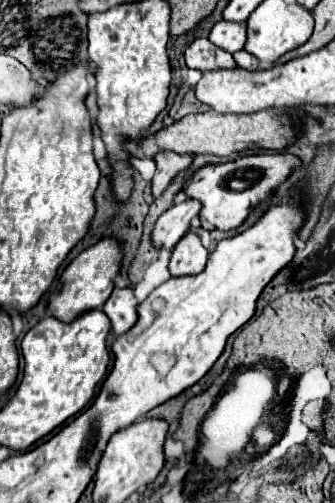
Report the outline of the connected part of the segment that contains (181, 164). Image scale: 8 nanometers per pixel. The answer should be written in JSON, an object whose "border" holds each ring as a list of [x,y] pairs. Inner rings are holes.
{"border":[[[168,150],[168,152],[158,152],[154,160],[156,160],[156,174],[152,178],[152,194],[154,198],[158,198],[166,190],[170,180],[192,164],[194,154],[178,154]]]}

